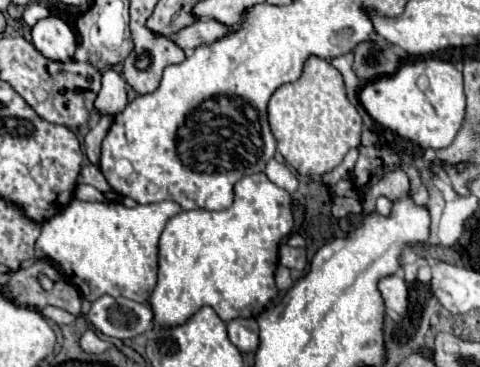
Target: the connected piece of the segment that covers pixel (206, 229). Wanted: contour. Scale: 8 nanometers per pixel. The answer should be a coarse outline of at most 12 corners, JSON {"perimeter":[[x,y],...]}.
{"perimeter":[[242,177],[224,211],[160,237],[154,325],[210,305],[228,323],[276,297],[290,193]]}

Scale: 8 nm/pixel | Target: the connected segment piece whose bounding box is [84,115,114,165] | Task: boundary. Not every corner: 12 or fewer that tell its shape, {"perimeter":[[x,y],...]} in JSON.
{"perimeter":[[102,115],[84,137],[90,163],[98,165],[100,141],[106,137],[112,115]]}

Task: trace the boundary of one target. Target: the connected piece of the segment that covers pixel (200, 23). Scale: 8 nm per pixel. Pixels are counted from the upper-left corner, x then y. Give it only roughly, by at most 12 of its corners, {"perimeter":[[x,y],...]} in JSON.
{"perimeter":[[198,19],[176,33],[182,49],[214,43],[232,33],[216,19]]}

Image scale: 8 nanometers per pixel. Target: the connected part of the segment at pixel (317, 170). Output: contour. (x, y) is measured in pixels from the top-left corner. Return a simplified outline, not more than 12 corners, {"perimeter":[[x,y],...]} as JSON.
{"perimeter":[[310,55],[274,91],[284,161],[324,175],[360,145],[362,117],[336,67]]}

